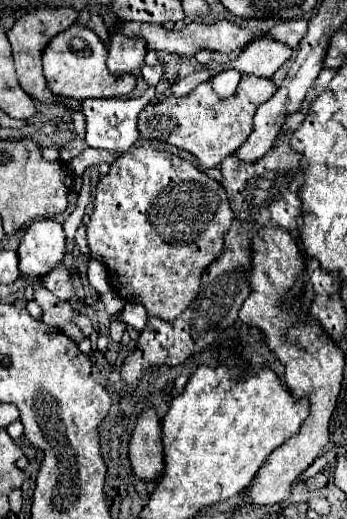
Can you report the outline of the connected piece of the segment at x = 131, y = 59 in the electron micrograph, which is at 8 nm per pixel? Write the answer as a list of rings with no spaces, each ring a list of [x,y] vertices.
[[[110,29],[110,43],[108,43],[108,69],[112,75],[124,75],[124,73],[138,73],[138,69],[144,65],[146,57],[146,43],[144,39],[116,35]]]

